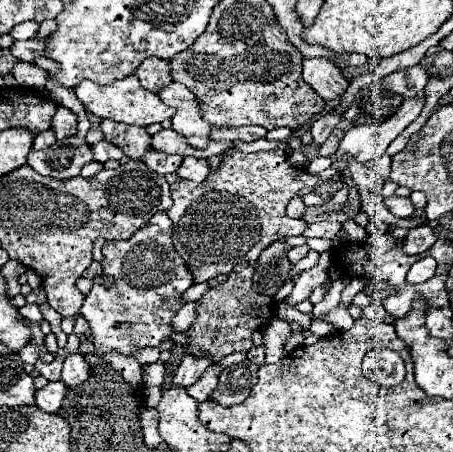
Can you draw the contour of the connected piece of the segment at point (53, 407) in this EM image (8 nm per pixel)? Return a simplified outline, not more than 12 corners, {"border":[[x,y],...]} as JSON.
{"border":[[63,380],[35,392],[43,412],[57,412],[67,394]]}

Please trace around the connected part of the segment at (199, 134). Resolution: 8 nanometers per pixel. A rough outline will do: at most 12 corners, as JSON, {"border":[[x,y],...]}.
{"border":[[177,82],[157,94],[177,110],[173,130],[193,148],[207,148],[211,124],[189,88]]}

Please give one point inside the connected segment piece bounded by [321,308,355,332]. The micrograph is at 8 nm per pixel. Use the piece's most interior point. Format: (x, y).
(339, 317)

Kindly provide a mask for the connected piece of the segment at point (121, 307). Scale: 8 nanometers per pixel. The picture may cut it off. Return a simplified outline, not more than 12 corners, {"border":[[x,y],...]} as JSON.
{"border":[[157,212],[103,246],[85,296],[95,352],[175,334],[193,274]]}

